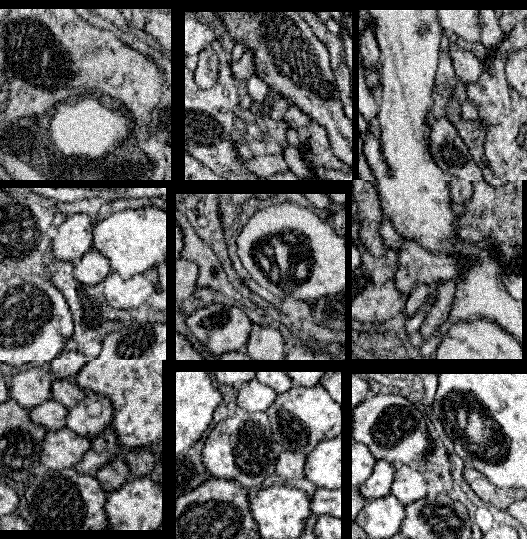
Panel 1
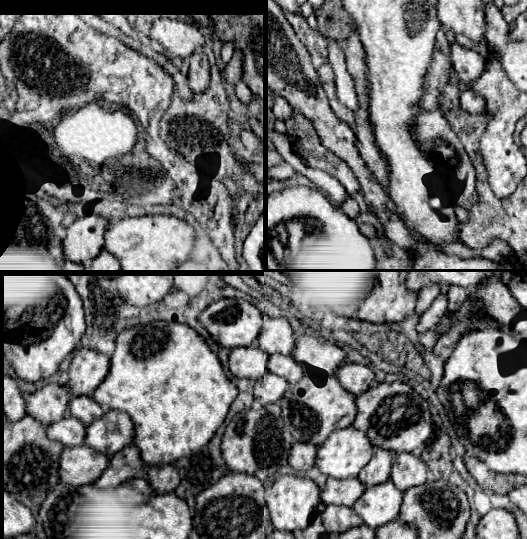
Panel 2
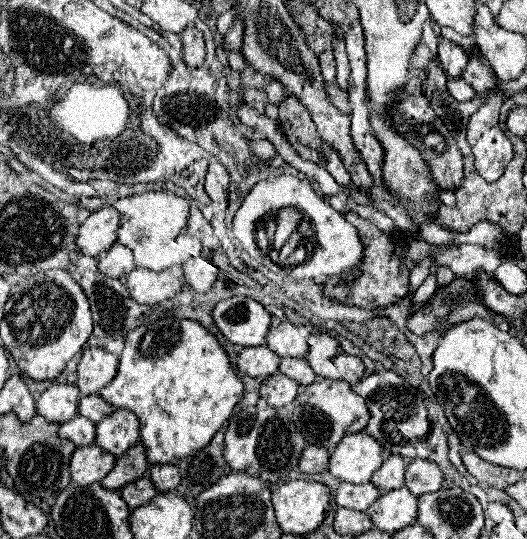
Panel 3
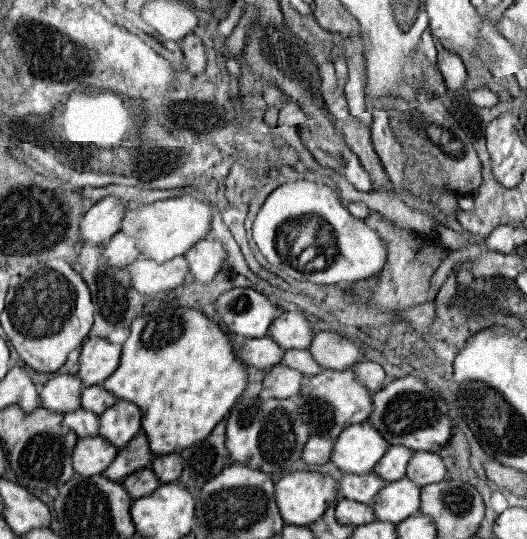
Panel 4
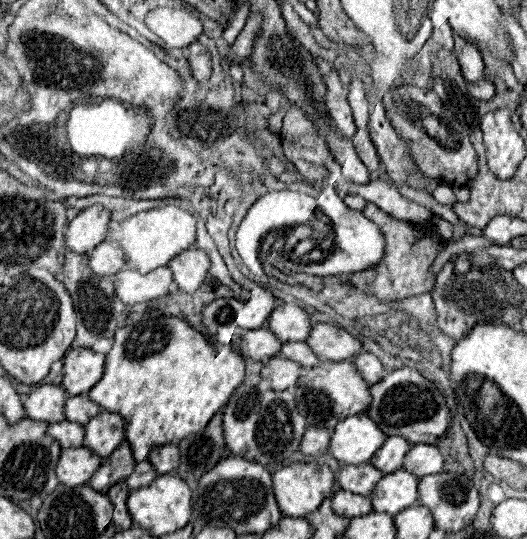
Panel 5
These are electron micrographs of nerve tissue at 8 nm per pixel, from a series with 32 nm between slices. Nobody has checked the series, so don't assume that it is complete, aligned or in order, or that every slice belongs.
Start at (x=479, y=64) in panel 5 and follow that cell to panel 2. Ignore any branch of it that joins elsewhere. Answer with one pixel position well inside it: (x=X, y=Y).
(x=469, y=65)

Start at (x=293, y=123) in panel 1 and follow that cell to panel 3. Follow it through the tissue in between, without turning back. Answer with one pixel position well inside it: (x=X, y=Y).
(x=276, y=93)

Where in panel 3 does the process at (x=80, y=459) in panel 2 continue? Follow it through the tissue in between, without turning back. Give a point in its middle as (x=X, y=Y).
(x=89, y=464)

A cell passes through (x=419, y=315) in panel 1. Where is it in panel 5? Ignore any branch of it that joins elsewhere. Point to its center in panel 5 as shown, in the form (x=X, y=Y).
(x=448, y=271)

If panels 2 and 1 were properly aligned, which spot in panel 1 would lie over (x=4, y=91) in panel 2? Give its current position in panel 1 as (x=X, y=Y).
(x=1, y=83)

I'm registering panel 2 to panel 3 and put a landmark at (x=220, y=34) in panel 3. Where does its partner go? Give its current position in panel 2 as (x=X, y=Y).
(x=225, y=59)

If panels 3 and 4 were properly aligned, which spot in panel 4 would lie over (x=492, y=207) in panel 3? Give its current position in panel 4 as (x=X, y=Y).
(x=511, y=213)

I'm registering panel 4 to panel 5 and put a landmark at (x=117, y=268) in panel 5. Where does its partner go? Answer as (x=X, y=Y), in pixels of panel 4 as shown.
(x=134, y=258)

